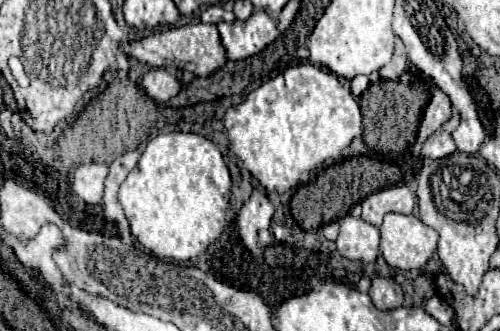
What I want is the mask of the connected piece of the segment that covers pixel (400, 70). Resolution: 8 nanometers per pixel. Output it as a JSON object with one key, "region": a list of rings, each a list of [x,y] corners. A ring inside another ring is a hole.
{"region":[[[400,38],[396,40],[396,50],[392,60],[380,68],[380,76],[386,80],[398,80],[404,72],[408,70],[408,58],[404,54],[404,44],[400,42]]]}

